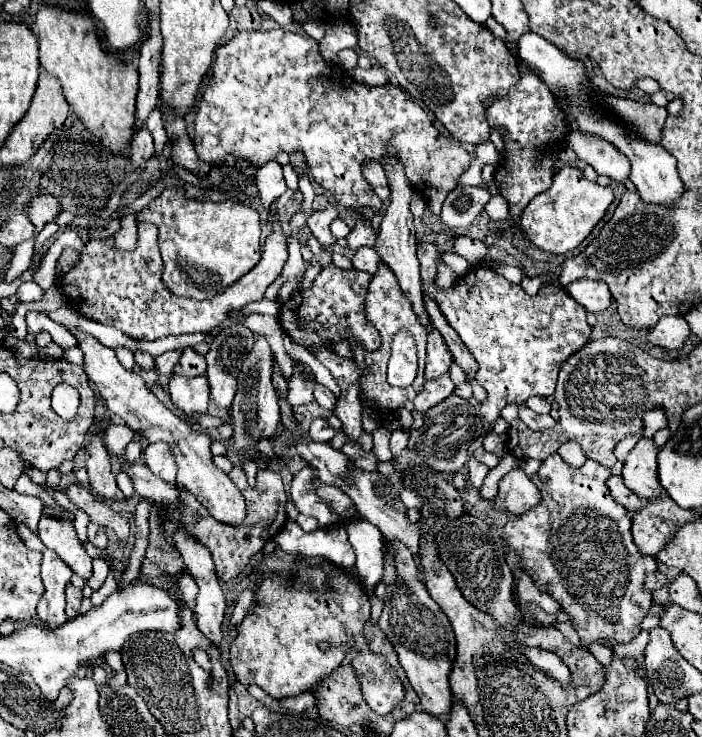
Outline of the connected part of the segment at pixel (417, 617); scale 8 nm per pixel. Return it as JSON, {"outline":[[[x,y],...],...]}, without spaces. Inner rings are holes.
{"outline":[[[394,540],[388,546],[388,552],[390,550],[394,550],[394,566],[398,580],[386,586],[384,610],[378,624],[392,642],[398,654],[398,662],[404,668],[410,686],[418,694],[422,708],[432,716],[446,716],[452,708],[452,690],[448,684],[448,676],[452,670],[452,662],[456,658],[456,638],[452,626],[446,620],[442,608],[430,598],[428,590],[420,582],[414,554],[406,550],[406,544]]]}

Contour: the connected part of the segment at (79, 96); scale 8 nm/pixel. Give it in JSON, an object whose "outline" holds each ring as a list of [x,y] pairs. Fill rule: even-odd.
{"outline":[[[42,6],[36,14],[34,32],[38,36],[40,44],[40,66],[44,72],[58,76],[64,88],[64,96],[70,104],[70,110],[82,118],[88,132],[94,134],[94,138],[100,140],[104,148],[110,148],[114,152],[126,150],[130,138],[132,138],[132,126],[134,126],[134,112],[136,112],[136,94],[138,94],[138,68],[136,68],[136,56],[134,54],[112,54],[106,52],[100,44],[100,34],[96,20],[92,16],[82,16],[70,10],[62,10],[56,6]]]}

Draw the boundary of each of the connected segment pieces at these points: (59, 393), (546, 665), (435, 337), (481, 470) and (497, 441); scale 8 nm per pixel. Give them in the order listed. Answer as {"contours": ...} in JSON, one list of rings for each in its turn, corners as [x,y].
{"contours":[[[[58,384],[52,392],[52,408],[58,416],[62,416],[64,420],[72,420],[76,416],[80,404],[80,396],[78,390],[74,390],[70,384]]],[[[520,648],[520,650],[530,658],[530,662],[536,668],[552,674],[562,684],[568,684],[570,682],[570,670],[552,652],[546,652],[546,650],[540,650],[540,648]]],[[[430,328],[428,332],[428,350],[426,350],[426,378],[432,380],[436,376],[442,376],[444,372],[448,372],[450,364],[452,364],[452,354],[446,348],[442,334],[436,328]]],[[[470,458],[470,460],[468,460],[468,484],[470,484],[472,488],[480,490],[480,488],[482,488],[482,480],[486,478],[488,470],[490,470],[490,468],[488,468],[486,464],[478,462],[476,458]]],[[[490,434],[490,436],[484,438],[482,446],[484,446],[486,452],[492,452],[492,454],[496,454],[496,456],[504,456],[504,454],[508,452],[508,450],[506,450],[506,434],[504,434],[504,436]]]]}

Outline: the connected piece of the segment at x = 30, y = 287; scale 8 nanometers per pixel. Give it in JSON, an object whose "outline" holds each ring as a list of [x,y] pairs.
{"outline":[[[34,281],[23,282],[17,289],[17,293],[25,293],[25,302],[38,301],[42,298],[44,291]]]}

